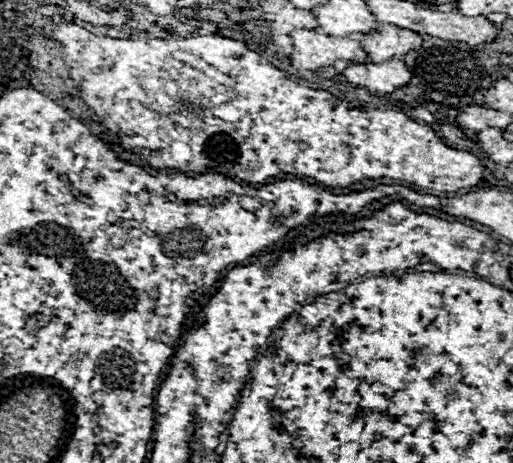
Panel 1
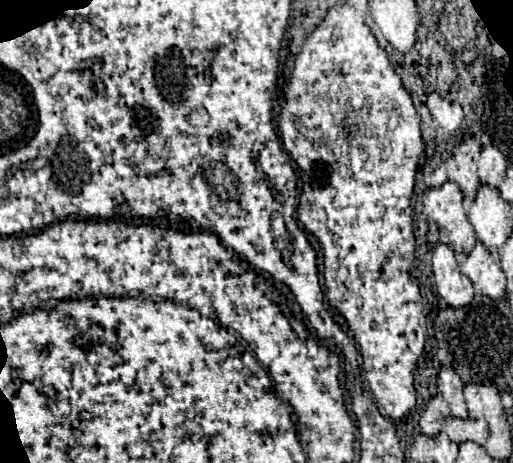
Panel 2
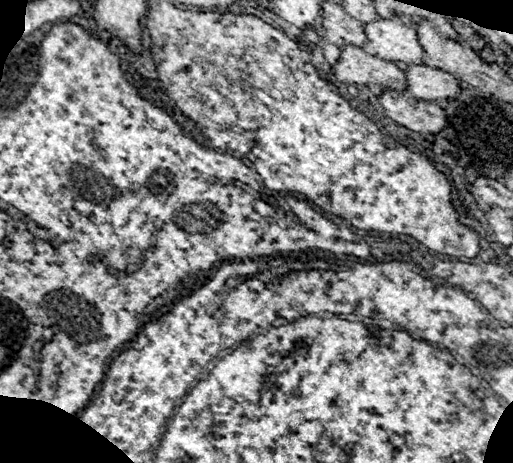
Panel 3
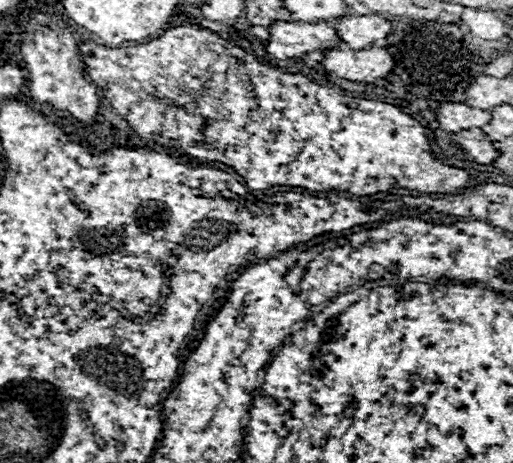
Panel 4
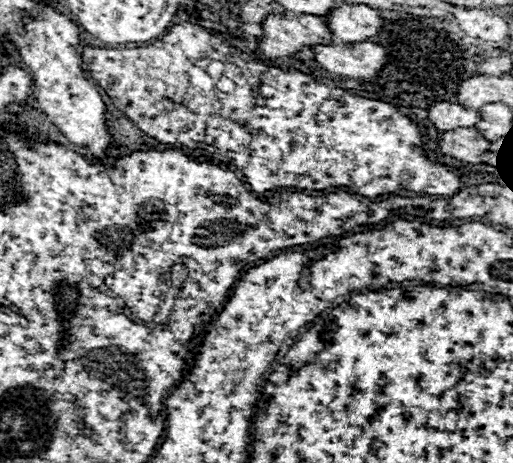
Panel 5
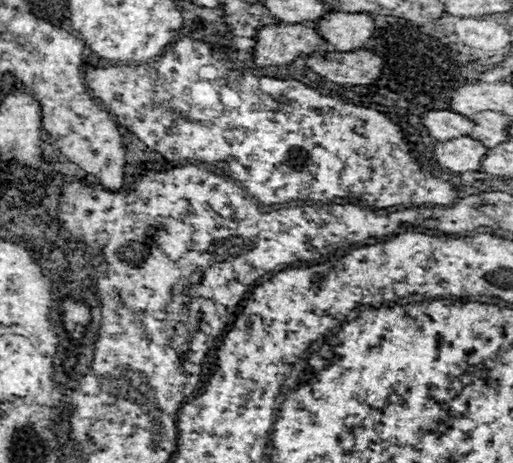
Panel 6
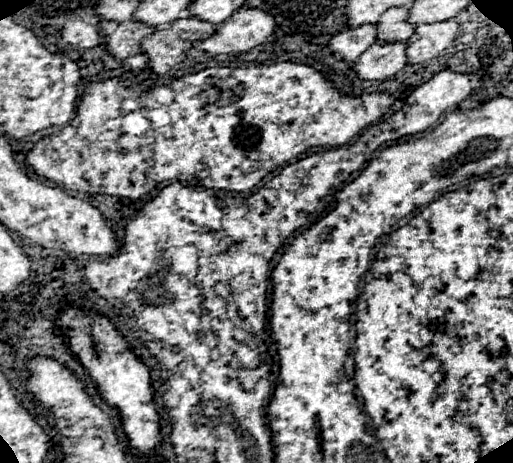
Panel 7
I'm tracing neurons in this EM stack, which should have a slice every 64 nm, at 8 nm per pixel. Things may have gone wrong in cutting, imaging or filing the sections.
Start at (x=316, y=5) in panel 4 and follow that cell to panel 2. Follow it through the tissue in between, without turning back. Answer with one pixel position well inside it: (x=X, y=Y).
(x=490, y=217)

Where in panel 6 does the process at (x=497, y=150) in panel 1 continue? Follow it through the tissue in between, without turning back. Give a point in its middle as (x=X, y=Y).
(x=462, y=156)

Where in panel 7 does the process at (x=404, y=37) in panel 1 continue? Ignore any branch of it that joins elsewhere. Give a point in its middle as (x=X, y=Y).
(x=216, y=4)

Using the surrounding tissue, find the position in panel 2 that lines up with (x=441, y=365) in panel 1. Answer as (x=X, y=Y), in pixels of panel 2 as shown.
(x=213, y=462)

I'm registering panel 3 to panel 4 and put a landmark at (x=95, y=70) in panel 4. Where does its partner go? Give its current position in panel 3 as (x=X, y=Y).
(x=157, y=26)

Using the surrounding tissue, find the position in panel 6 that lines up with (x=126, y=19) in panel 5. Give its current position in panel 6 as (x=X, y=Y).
(x=127, y=36)

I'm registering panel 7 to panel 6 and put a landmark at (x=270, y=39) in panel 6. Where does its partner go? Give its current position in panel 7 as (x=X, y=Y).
(x=166, y=45)

